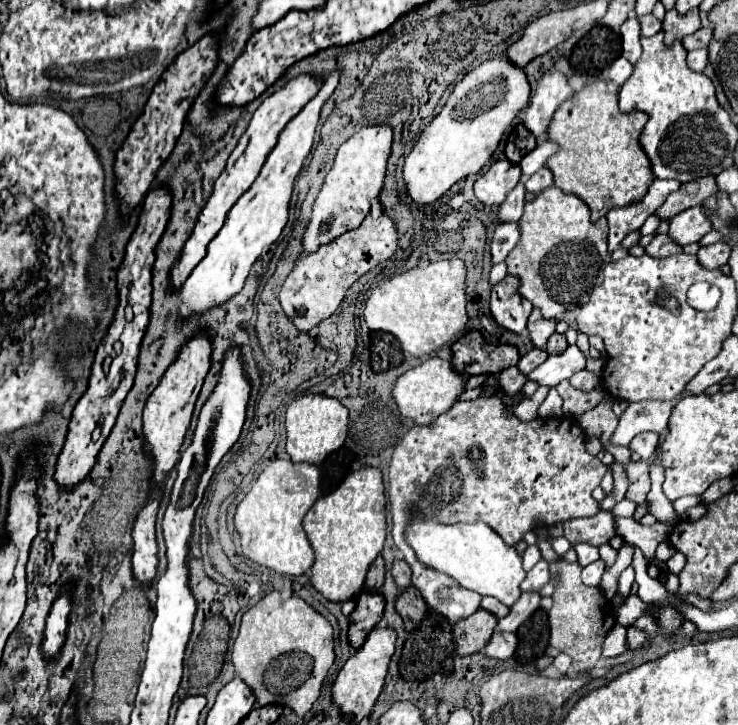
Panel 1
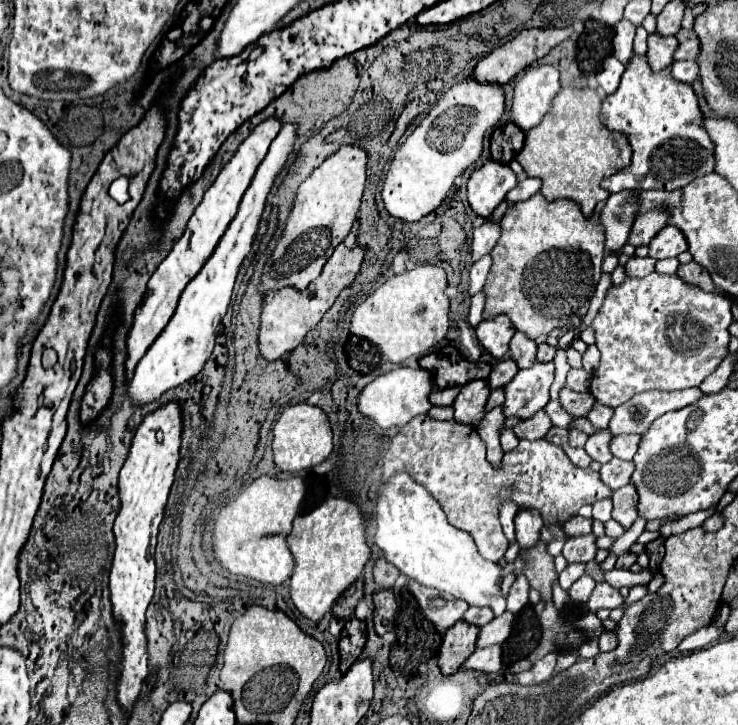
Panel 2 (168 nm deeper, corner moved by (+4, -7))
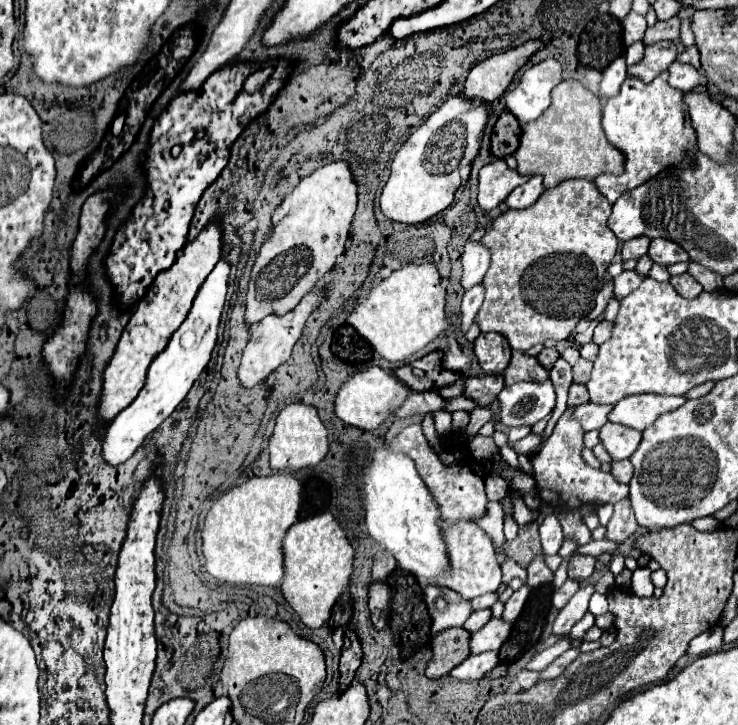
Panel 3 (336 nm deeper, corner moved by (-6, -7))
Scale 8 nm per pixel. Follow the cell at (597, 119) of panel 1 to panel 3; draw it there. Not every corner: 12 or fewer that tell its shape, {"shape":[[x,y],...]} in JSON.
{"shape":[[562,80],[548,112],[524,128],[508,110],[496,158],[518,172],[594,182],[626,158],[604,134],[600,98]]}

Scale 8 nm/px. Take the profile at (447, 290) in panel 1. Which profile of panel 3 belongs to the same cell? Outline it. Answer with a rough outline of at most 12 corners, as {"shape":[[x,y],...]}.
{"shape":[[434,264],[402,266],[350,314],[390,362],[450,328]]}

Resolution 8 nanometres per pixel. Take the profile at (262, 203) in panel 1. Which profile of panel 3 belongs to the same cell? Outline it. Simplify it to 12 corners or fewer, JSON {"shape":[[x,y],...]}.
{"shape":[[222,258],[144,388],[110,424],[102,456],[126,462],[206,370],[228,294]]}

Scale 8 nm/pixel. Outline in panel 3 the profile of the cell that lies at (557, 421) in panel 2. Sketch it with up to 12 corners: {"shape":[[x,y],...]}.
{"shape":[[582,404],[570,418],[586,432],[608,422],[612,404]]}

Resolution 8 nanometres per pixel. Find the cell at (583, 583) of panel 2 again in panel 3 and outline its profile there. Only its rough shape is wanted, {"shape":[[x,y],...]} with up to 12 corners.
{"shape":[[586,584],[560,610],[554,634],[568,634],[586,614],[594,586]]}

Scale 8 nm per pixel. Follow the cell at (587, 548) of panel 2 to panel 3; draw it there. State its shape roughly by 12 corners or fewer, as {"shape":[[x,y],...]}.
{"shape":[[572,554],[568,576],[584,580],[592,576],[596,558]]}

